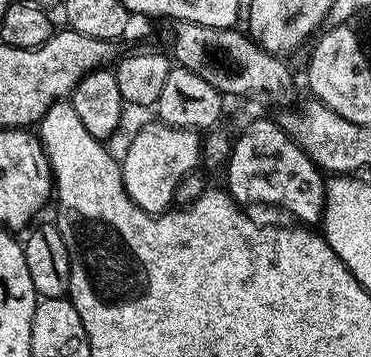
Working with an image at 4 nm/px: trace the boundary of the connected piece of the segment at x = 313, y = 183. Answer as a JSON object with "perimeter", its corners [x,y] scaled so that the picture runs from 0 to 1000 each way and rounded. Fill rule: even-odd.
{"perimeter":[[[741,333],[679,336],[660,353],[658,373],[633,384],[612,471],[609,535],[639,571],[736,571],[768,583],[798,613],[790,619],[819,633],[852,633],[871,619],[876,496]]]}

